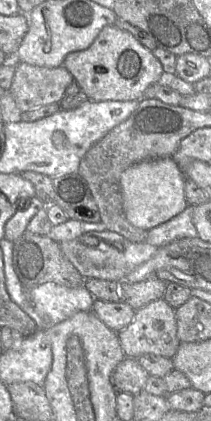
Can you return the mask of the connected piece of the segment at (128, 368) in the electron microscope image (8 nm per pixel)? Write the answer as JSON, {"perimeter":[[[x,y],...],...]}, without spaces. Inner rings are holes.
{"perimeter":[[[124,357],[112,373],[112,383],[117,392],[136,395],[144,389],[149,373],[136,358]]]}

